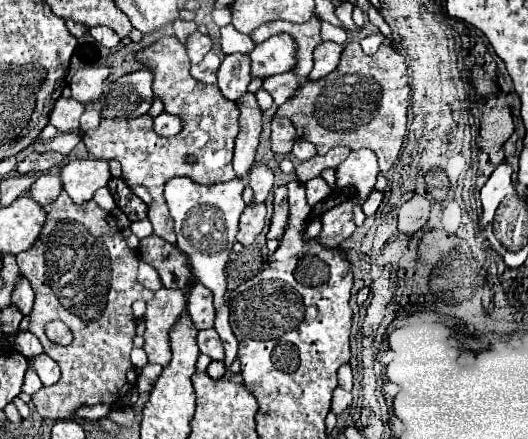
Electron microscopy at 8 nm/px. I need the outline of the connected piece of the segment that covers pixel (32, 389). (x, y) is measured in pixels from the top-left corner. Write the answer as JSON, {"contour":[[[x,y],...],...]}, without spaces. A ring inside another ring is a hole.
{"contour":[[[25,372],[25,380],[23,380],[23,386],[21,386],[21,392],[25,394],[35,394],[39,388],[41,388],[41,380],[35,372]]]}

